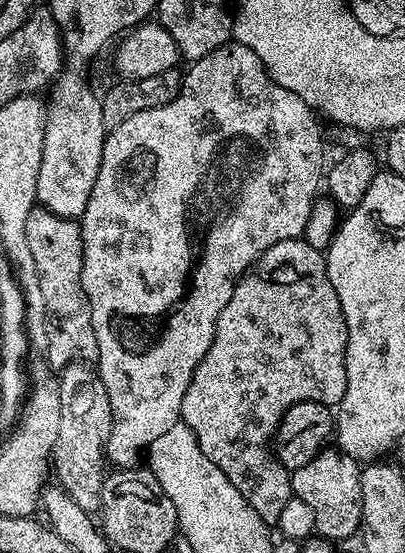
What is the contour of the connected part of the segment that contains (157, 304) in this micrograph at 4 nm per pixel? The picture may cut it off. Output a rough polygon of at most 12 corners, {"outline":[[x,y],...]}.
{"outline":[[233,39],[105,136],[79,218],[106,457],[181,424],[303,238],[321,122]]}

